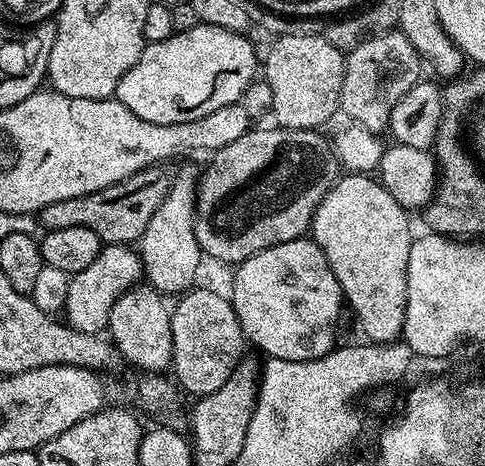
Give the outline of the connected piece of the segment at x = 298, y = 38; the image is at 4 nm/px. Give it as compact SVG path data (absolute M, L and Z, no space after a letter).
M290 31L275 36L271 41L274 42L270 50L264 53L264 73L266 69L270 105L278 120L275 122L284 129L317 130L334 112L339 112L344 87L345 56L317 32Z

